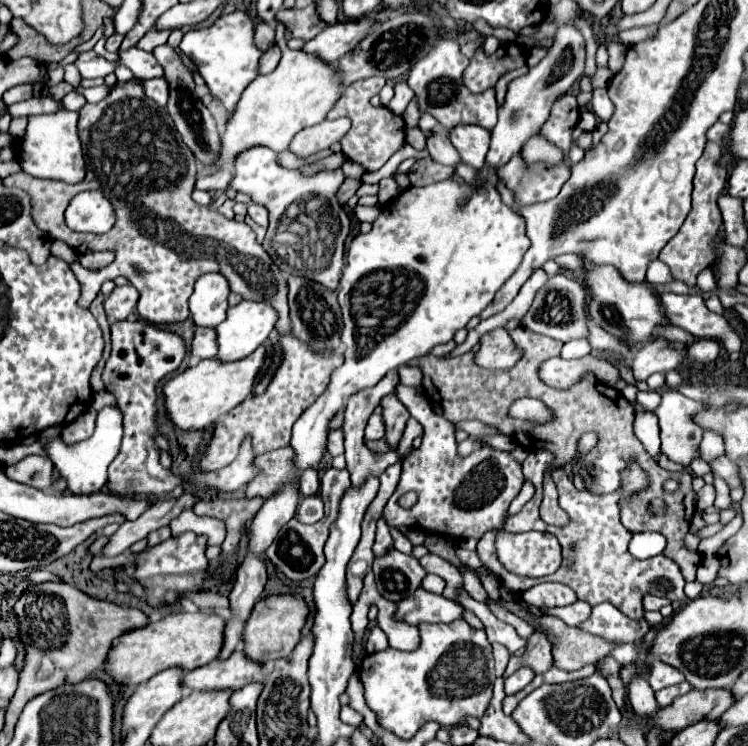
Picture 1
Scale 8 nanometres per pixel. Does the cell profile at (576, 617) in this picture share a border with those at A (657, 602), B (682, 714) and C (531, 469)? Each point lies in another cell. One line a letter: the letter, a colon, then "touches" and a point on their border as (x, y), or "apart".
A: apart
B: apart
C: touches (585, 601)

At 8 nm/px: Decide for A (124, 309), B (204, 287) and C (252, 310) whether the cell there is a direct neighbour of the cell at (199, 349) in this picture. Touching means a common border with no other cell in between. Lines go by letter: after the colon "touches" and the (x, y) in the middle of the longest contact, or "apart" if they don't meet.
A: apart
B: touches (206, 326)
C: touches (216, 341)

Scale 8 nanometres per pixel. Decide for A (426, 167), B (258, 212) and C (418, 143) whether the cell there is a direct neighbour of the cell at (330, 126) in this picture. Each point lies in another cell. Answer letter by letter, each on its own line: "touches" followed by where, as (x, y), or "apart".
A: apart
B: apart
C: apart

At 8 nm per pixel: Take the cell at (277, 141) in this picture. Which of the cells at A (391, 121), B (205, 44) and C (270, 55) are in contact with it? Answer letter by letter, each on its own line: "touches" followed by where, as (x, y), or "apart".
A: touches (334, 103)
B: touches (240, 97)
C: touches (279, 60)

